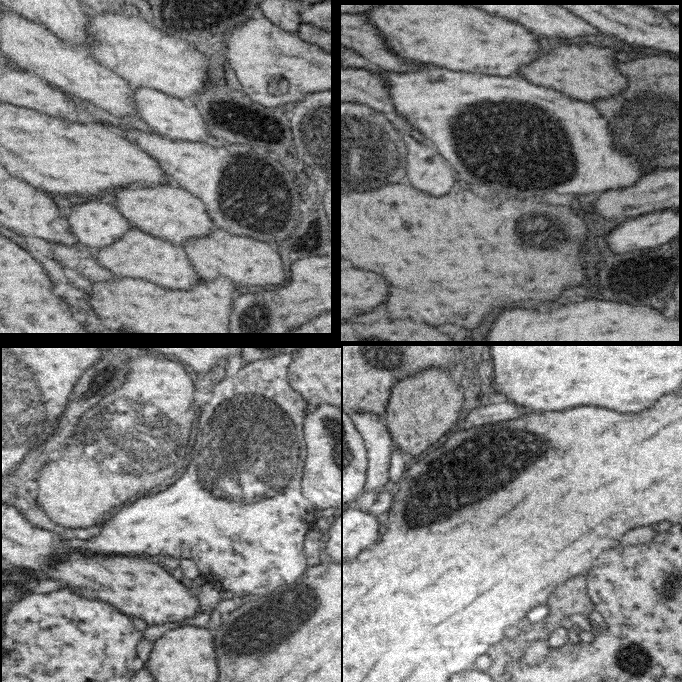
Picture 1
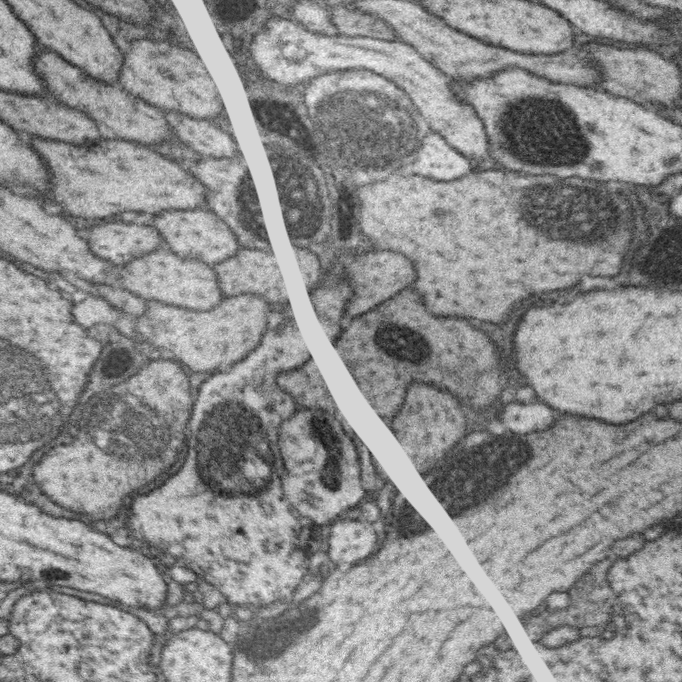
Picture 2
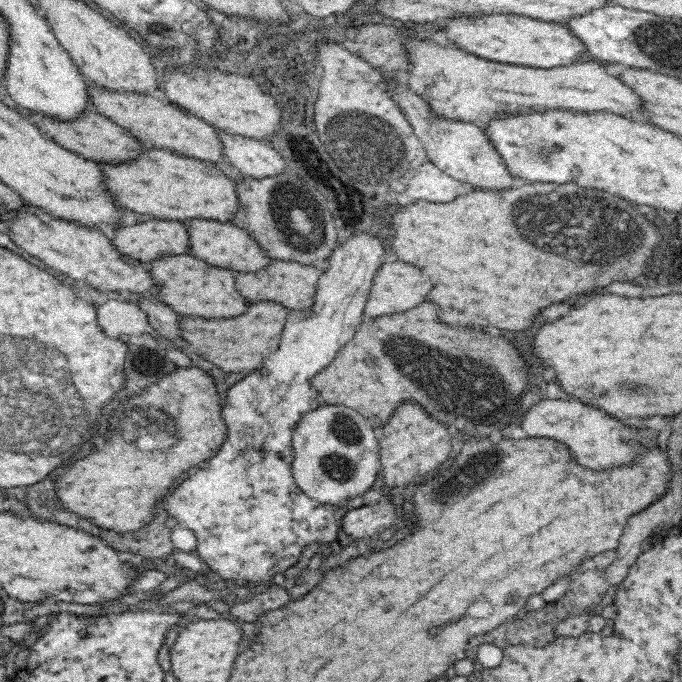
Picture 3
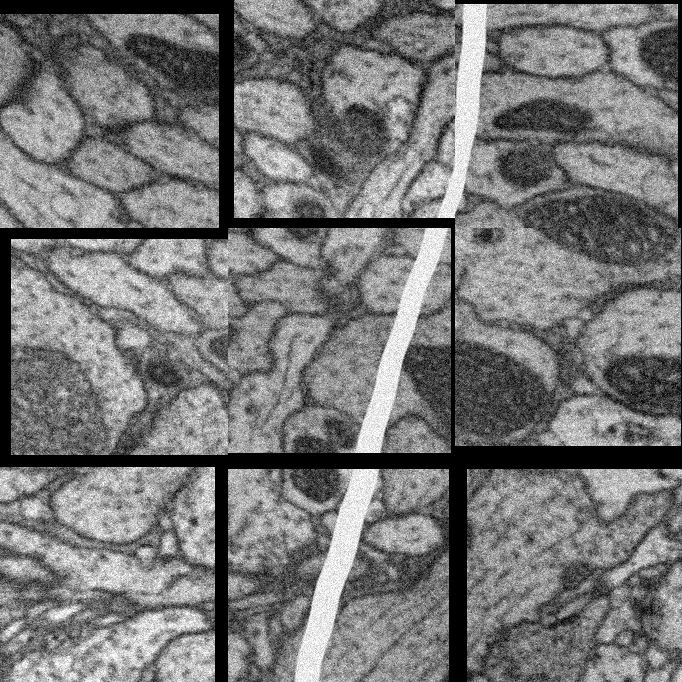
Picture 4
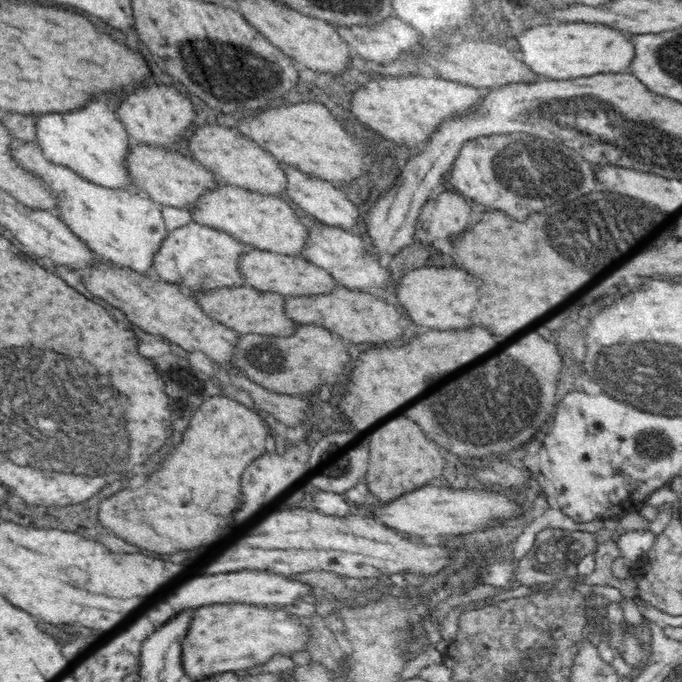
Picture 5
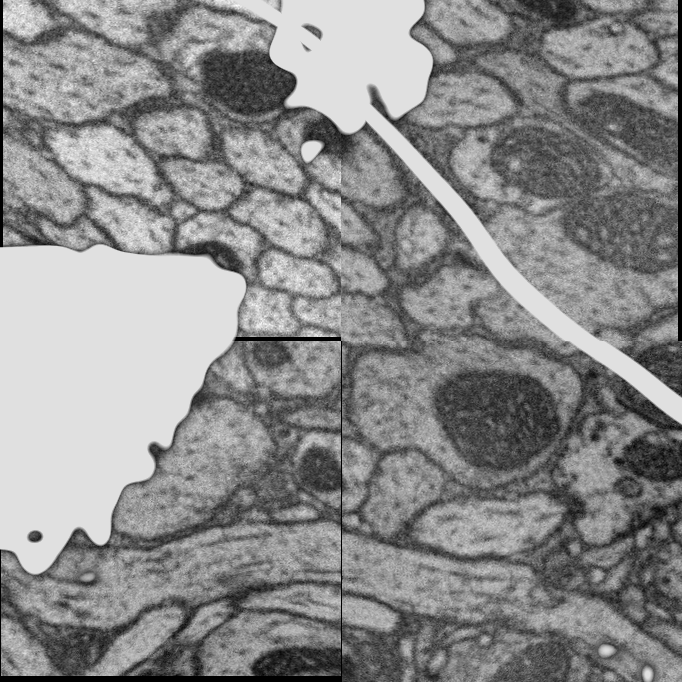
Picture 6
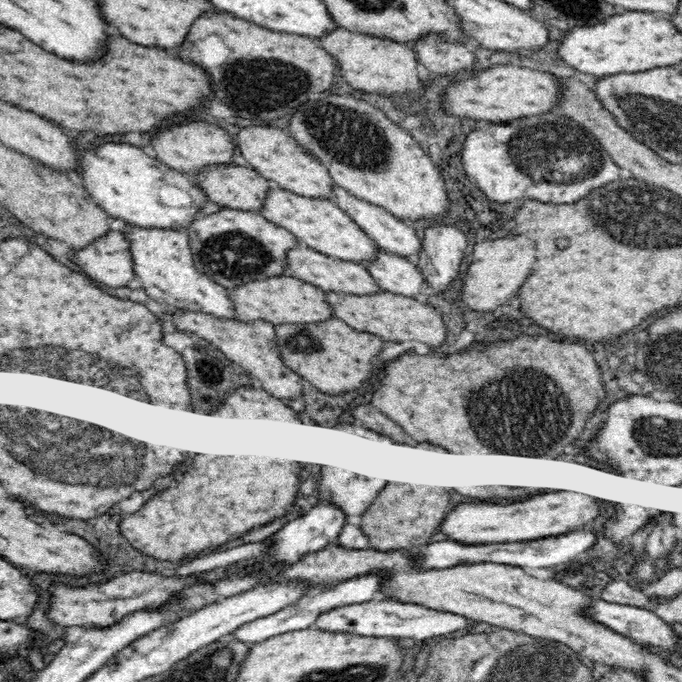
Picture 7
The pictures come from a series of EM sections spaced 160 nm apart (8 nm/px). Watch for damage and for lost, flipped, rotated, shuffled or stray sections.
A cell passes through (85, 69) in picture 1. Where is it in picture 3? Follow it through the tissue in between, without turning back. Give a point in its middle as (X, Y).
(149, 118)

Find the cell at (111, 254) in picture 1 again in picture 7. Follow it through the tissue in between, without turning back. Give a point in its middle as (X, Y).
(285, 300)

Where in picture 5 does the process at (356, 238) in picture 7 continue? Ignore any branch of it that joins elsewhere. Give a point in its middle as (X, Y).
(267, 223)

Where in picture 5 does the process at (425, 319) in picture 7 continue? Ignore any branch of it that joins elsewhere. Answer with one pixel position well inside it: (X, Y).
(359, 317)

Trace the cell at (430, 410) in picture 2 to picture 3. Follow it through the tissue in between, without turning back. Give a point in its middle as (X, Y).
(413, 446)

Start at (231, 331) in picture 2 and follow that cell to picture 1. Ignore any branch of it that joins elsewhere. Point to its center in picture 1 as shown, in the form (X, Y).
(191, 321)

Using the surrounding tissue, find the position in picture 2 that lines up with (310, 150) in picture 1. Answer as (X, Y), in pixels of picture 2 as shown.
(324, 140)

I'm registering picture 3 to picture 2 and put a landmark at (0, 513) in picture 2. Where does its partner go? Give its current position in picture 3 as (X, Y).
(7, 522)

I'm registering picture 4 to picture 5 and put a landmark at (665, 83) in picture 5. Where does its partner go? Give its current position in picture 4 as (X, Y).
(664, 84)

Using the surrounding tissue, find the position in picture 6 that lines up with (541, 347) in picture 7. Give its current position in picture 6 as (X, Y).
(536, 366)

